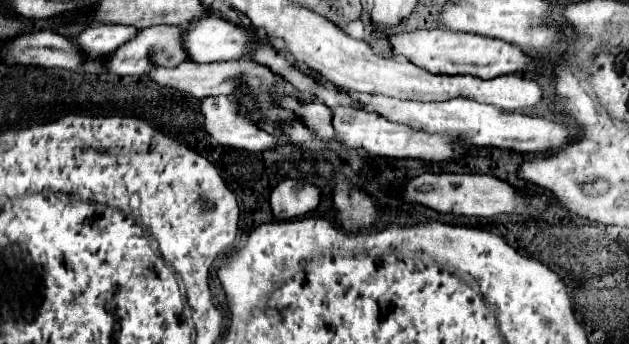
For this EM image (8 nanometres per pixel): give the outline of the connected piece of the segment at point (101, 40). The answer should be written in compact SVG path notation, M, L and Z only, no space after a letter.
M108 23L108 25L94 25L84 29L78 35L78 43L84 49L84 53L90 57L110 55L136 35L138 35L136 27L124 27L124 25L112 27L112 23Z

